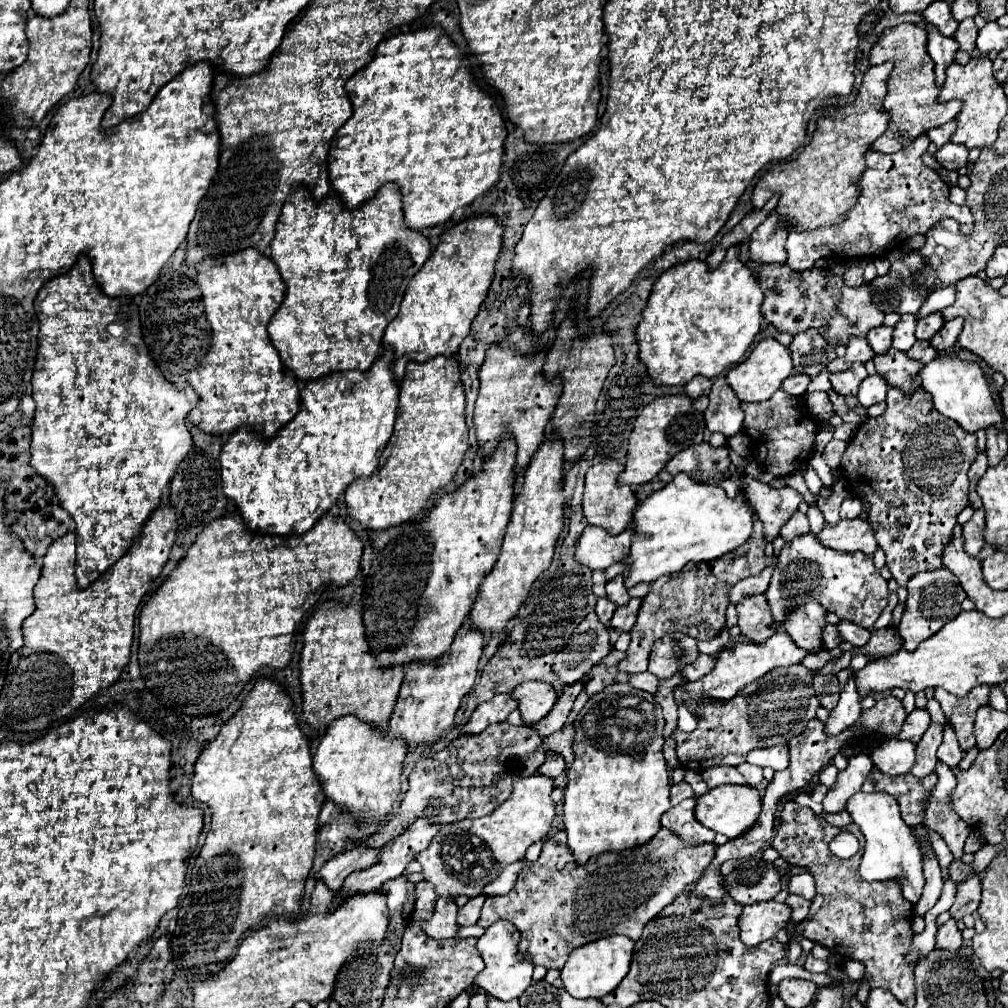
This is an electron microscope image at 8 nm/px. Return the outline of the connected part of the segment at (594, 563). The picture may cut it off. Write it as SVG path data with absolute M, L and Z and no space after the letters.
M587 526L577 542L575 558L591 570L607 570L611 564L627 558L633 536L633 528L627 528L621 534L613 536L605 528Z

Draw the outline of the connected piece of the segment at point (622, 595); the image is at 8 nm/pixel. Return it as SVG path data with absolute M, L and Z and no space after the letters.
M615 576L613 580L607 582L607 598L611 602L615 602L617 606L623 606L629 602L629 594L627 594L627 588L623 584L623 576Z

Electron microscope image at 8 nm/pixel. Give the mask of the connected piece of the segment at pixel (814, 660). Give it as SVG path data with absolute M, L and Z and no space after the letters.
M823 650L823 652L817 652L817 654L809 654L809 656L803 660L803 666L807 666L809 670L821 670L827 660L831 660L831 656L829 656L827 650Z

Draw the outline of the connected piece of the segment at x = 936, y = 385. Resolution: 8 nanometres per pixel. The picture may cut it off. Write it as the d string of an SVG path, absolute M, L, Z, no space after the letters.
M937 356L933 362L921 368L919 378L923 382L923 390L929 392L935 410L959 422L959 426L963 426L965 430L977 432L979 428L987 428L993 424L1003 428L1003 416L997 402L993 400L991 384L977 362L965 362L953 356Z

